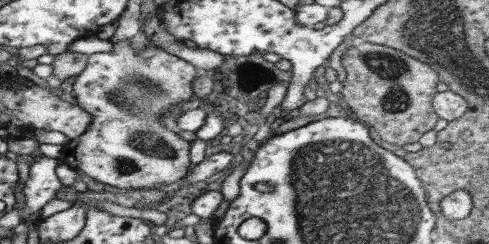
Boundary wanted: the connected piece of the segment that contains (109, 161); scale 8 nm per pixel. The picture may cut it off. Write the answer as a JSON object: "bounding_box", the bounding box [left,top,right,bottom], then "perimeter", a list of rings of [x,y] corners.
{"bounding_box":[59,39,196,190],"perimeter":[[[130,39],[115,42],[112,51],[92,53],[88,65],[74,81],[74,96],[71,99],[80,106],[92,121],[88,129],[77,138],[68,141],[60,152],[59,159],[72,167],[83,171],[97,182],[120,190],[162,189],[177,186],[187,177],[192,167],[190,163],[190,141],[180,138],[160,123],[160,116],[183,100],[192,100],[192,82],[196,79],[196,69],[189,61],[182,60],[161,48],[144,47],[134,49]]]}

